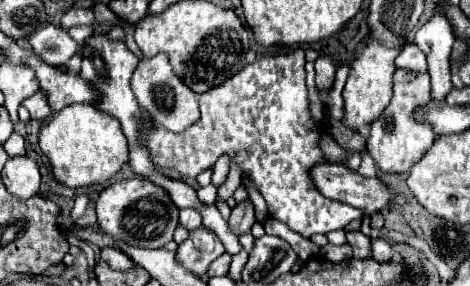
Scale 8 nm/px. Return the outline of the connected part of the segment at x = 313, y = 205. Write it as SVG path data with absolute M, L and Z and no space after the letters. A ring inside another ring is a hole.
M294 49L288 55L278 57L264 57L246 65L234 77L224 81L222 85L210 89L208 93L200 95L200 123L190 127L188 131L174 135L164 127L152 123L152 135L148 139L148 149L152 157L162 169L178 169L182 177L196 177L204 169L212 167L222 153L228 153L232 161L242 167L244 179L254 179L256 187L260 189L262 197L268 203L268 213L274 219L286 223L292 231L312 237L316 233L328 233L334 229L344 229L352 219L362 219L360 209L350 209L344 203L326 199L310 181L308 169L316 163L326 161L316 145L320 135L324 133L324 123L314 123L308 111L308 91L306 91L306 71L302 67L302 49Z

